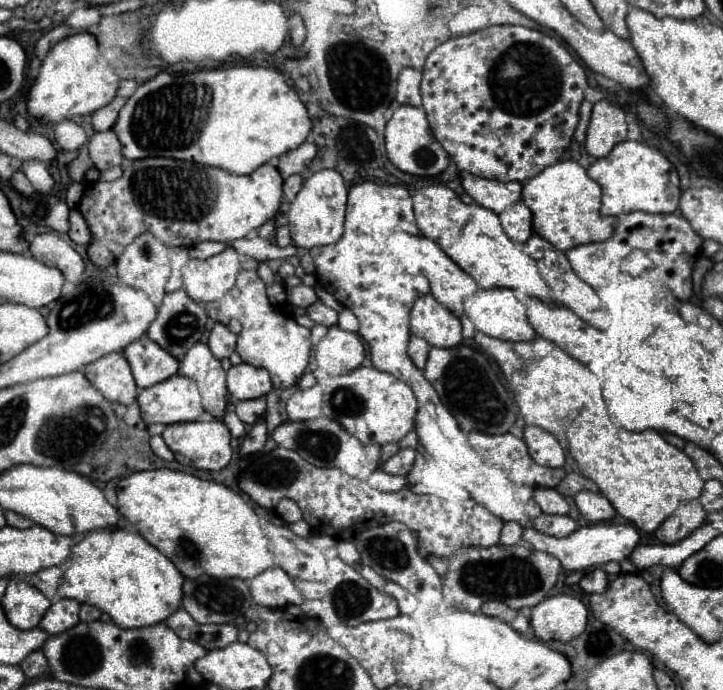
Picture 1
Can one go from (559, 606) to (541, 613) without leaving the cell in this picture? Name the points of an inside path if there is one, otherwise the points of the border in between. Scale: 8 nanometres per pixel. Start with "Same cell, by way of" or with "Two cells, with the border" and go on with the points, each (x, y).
Same cell, by way of (541, 611)

